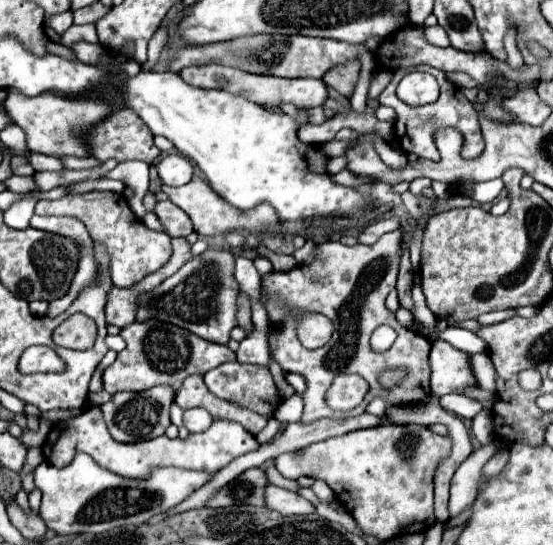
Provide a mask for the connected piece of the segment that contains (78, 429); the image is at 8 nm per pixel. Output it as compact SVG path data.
M90 405L86 409L88 411L84 411L82 415L74 417L74 419L52 425L52 429L42 445L42 453L44 453L44 459L48 463L52 463L54 467L66 467L74 459L76 453L84 451L100 467L104 467L120 477L128 477L128 479L148 479L150 471L156 467L180 467L180 469L196 469L196 471L216 473L226 463L230 463L230 459L236 459L238 455L250 453L260 447L256 437L250 435L248 431L244 431L244 427L240 423L226 423L220 419L214 419L210 429L206 429L204 433L190 433L188 439L168 439L166 435L162 435L162 437L156 437L150 441L122 445L108 435L100 409L96 405Z

